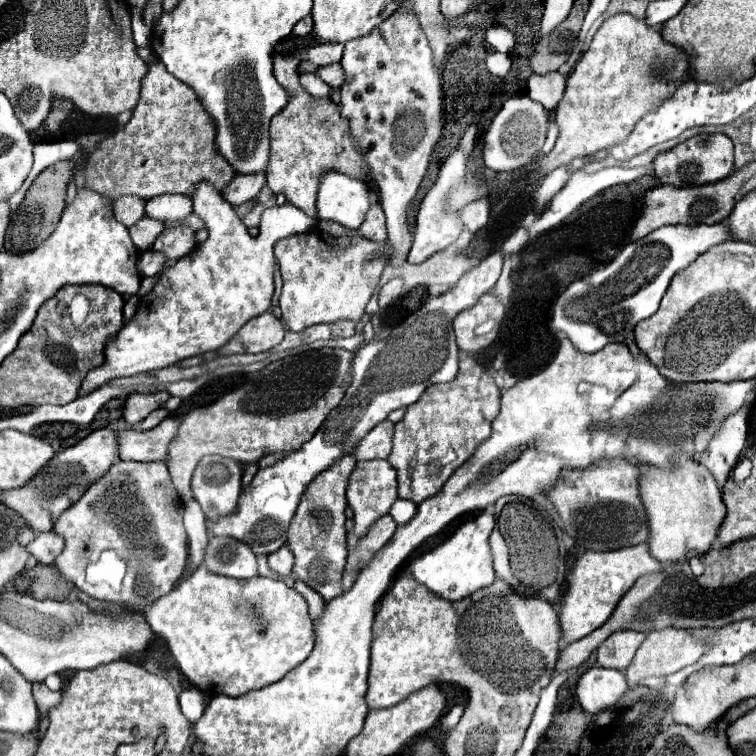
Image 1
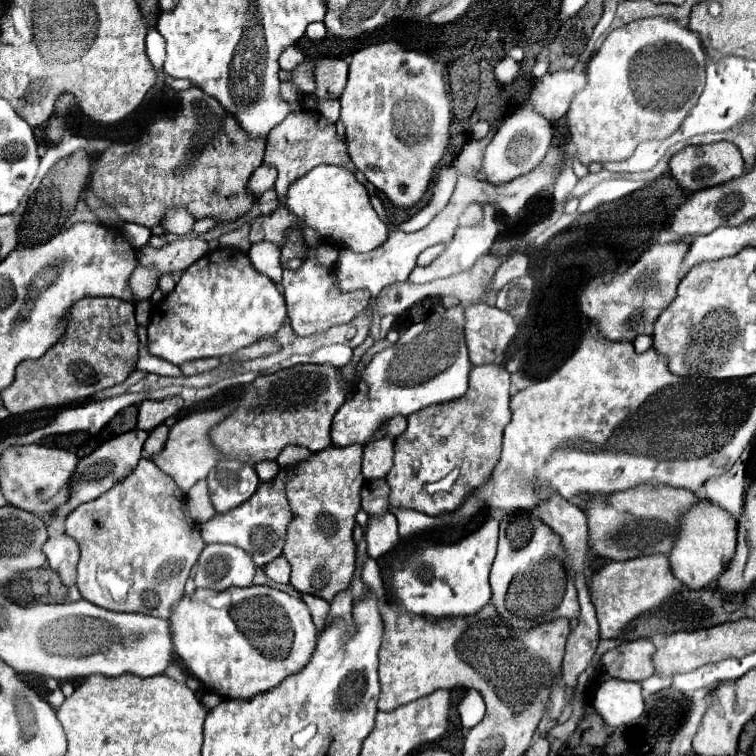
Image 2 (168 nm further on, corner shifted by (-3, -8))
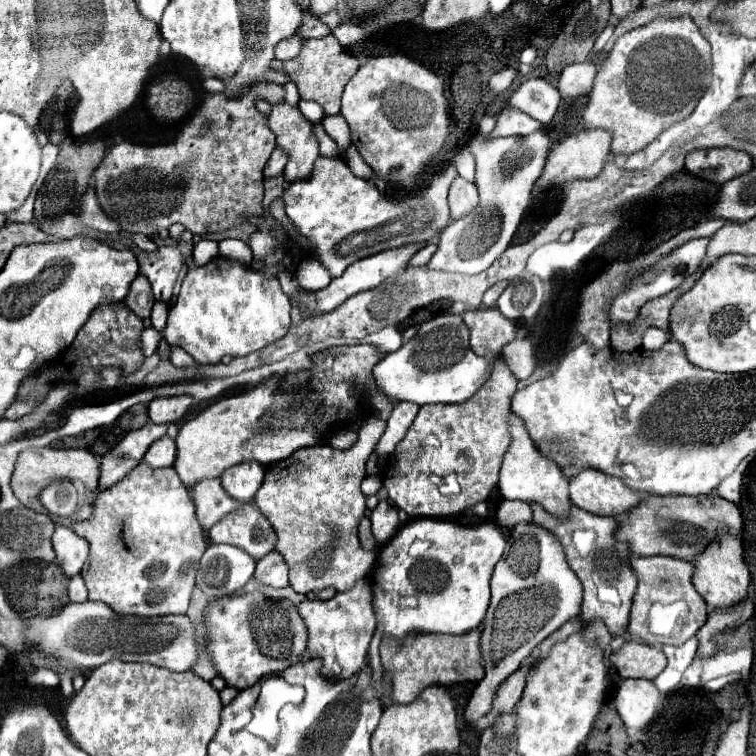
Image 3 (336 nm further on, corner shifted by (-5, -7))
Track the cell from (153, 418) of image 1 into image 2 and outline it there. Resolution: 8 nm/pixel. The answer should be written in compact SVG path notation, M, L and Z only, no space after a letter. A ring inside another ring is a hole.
M161 424L159 428L155 428L155 430L149 434L149 438L147 438L145 446L143 446L143 456L145 456L145 458L151 458L151 456L159 454L159 452L163 450L165 442L167 442L167 434L169 434L169 428L167 428L165 424Z

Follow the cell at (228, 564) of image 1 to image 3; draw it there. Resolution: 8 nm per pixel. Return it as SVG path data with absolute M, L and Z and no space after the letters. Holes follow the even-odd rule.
M209 545L197 571L197 587L211 599L233 595L255 573L255 559L233 545Z

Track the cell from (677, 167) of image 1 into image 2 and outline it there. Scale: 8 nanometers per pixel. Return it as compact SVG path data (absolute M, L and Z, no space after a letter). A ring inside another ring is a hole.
M715 142L715 144L705 144L705 146L687 146L671 158L669 166L671 166L671 174L675 176L675 180L679 180L679 186L687 188L689 192L697 192L697 190L705 190L705 188L723 184L727 180L739 178L745 172L741 152L731 142Z

